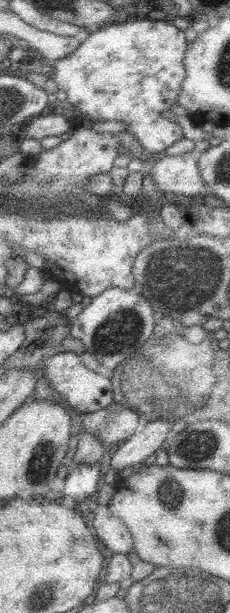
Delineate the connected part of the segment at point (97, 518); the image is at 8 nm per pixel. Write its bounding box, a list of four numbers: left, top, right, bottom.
[89,505,132,554]

